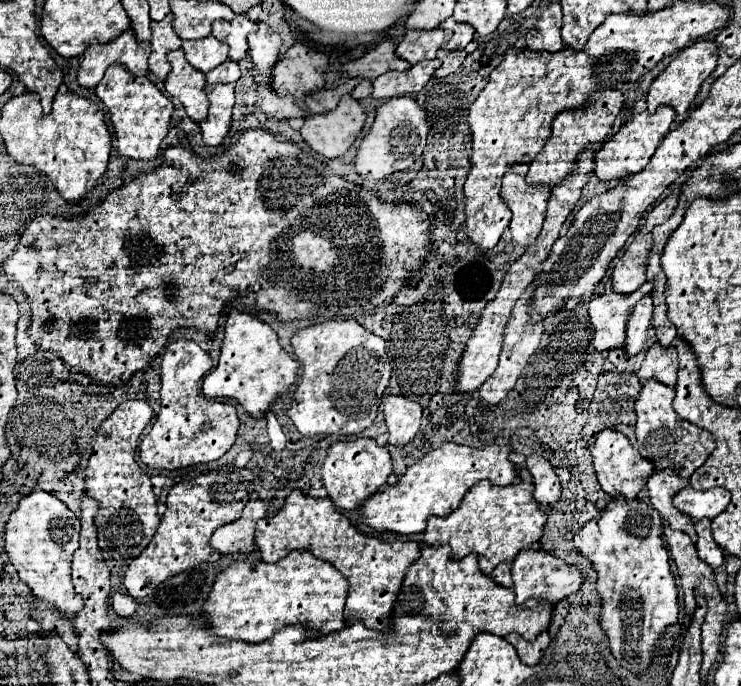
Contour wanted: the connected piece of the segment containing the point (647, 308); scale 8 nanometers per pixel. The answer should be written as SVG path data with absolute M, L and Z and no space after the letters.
M643 296L627 320L627 328L625 328L627 338L625 338L625 346L623 346L627 356L635 356L643 350L643 344L647 338L647 328L651 322L651 312L653 312L651 296Z

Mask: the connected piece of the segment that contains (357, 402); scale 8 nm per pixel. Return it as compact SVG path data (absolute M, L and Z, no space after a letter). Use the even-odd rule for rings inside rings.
M351 318L303 328L293 336L291 346L301 364L299 384L287 410L295 428L303 436L355 436L369 428L377 416L379 400L391 380L391 354L385 340Z

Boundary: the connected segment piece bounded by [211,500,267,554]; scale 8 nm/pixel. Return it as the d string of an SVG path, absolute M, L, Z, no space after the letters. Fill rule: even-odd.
M251 500L243 508L243 516L231 524L217 528L211 538L213 548L221 554L249 554L255 548L255 524L267 516L267 502Z

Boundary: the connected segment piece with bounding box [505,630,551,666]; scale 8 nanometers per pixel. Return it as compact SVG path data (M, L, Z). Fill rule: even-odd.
M543 630L543 632L537 636L535 642L527 642L527 640L523 640L523 638L517 636L517 634L509 634L509 636L505 636L505 640L515 646L519 658L521 658L527 666L535 666L535 664L543 658L543 654L545 654L545 650L547 650L547 646L549 646L549 642L551 642L551 636L549 636L547 630Z

